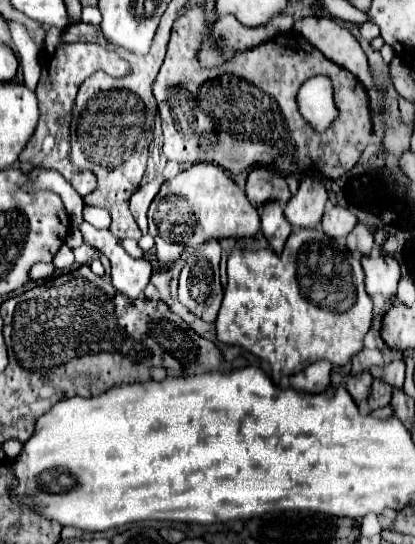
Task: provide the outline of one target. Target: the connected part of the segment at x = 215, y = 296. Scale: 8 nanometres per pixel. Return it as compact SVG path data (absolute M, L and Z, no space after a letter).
M210 241L204 247L200 247L200 253L192 253L182 271L180 271L180 287L178 287L178 299L180 303L194 313L196 317L214 323L220 303L222 303L222 285L220 285L220 273L218 273L218 263L220 263L220 243Z

